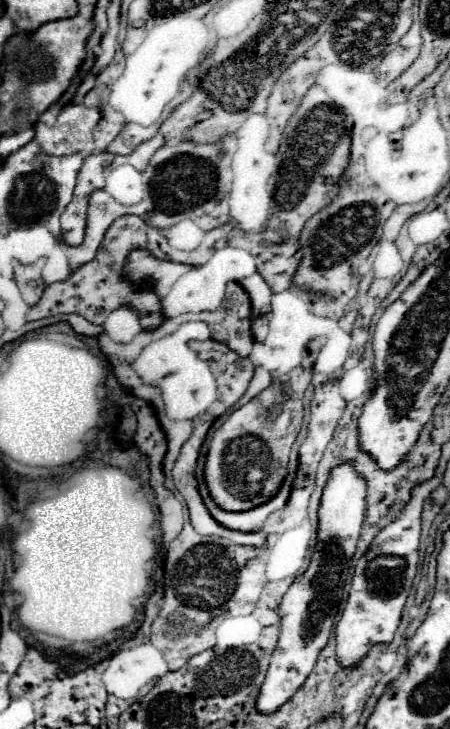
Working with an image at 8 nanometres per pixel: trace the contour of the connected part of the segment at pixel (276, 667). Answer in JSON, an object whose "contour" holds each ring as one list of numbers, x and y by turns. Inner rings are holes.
{"contour":[[342,461,330,471,330,477,322,491,318,509,318,543,316,543,318,555,312,555,308,569,294,579,294,583,290,585,280,603,282,629,276,651,268,667,268,675,262,683,260,697,256,703,260,713,274,713,280,705,284,705,284,701,288,701,306,681,306,677,314,669,318,653,326,647,338,613,338,605,342,601,342,587,346,581,342,573,346,571,354,555,356,541,360,537,364,523,364,513,366,513,366,479,354,469,350,461]]}

